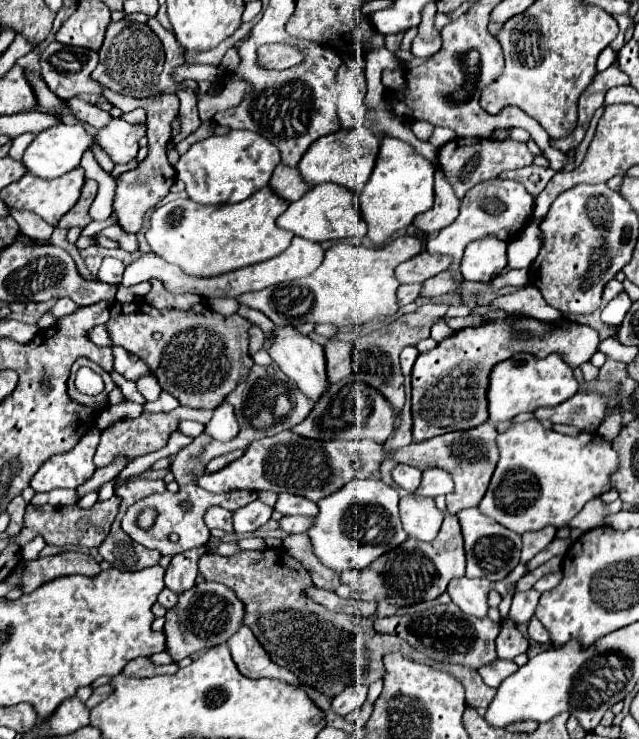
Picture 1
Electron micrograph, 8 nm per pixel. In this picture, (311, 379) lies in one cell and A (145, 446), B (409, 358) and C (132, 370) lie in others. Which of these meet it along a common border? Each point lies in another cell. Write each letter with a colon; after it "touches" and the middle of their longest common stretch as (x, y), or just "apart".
A: apart
B: apart
C: apart

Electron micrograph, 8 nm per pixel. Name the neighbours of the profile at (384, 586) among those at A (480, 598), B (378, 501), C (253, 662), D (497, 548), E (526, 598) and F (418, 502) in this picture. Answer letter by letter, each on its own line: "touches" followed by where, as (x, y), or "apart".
A: touches (453, 578)
B: touches (375, 560)
C: apart
D: touches (463, 543)
E: apart
F: touches (434, 537)

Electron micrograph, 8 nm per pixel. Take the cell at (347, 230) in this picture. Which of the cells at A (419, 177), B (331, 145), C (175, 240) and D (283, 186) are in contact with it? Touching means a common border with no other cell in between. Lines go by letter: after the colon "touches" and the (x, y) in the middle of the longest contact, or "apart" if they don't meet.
A: touches (364, 220)
B: touches (333, 183)
C: touches (279, 226)
D: touches (301, 196)

